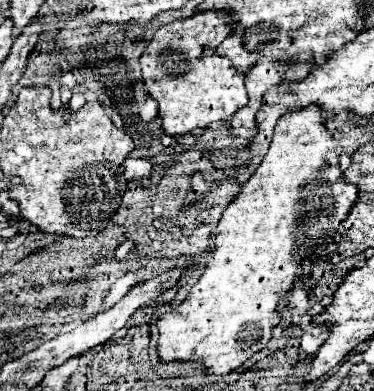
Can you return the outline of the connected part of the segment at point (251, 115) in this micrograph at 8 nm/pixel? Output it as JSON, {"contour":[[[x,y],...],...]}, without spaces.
{"contour":[[[309,51],[299,56],[289,56],[285,60],[261,60],[257,66],[253,66],[247,72],[247,92],[249,92],[249,104],[241,108],[235,118],[241,120],[241,124],[249,130],[255,130],[255,114],[261,108],[263,96],[271,86],[277,86],[281,82],[293,82],[305,78],[312,69],[312,53]]]}

